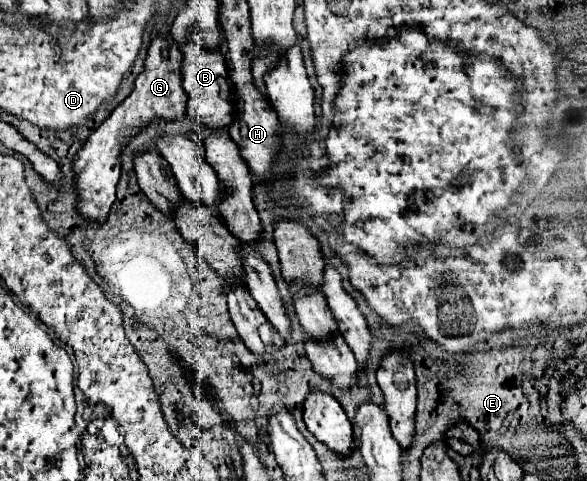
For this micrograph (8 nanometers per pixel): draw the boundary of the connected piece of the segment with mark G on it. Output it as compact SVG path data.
M154 37L152 45L148 49L146 67L136 77L134 91L130 97L118 105L112 115L90 135L90 139L84 143L84 147L74 157L74 171L78 175L78 211L94 221L104 223L108 217L108 211L116 199L116 183L120 179L120 153L124 147L136 137L144 127L148 127L154 119L166 119L166 121L180 121L186 115L188 109L188 95L182 87L182 53L180 47L168 37Z

